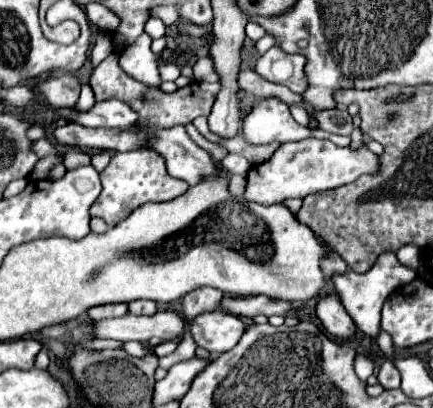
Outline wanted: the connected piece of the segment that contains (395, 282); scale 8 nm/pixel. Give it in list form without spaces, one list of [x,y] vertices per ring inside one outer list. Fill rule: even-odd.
[[[383,252],[381,258],[377,258],[377,262],[373,264],[371,270],[357,274],[357,272],[345,272],[345,274],[333,274],[331,280],[335,284],[335,290],[341,296],[341,302],[345,304],[349,316],[355,320],[357,328],[363,330],[365,334],[369,334],[371,338],[377,338],[379,334],[379,326],[381,326],[381,306],[385,302],[385,298],[395,292],[397,288],[401,288],[403,284],[409,284],[417,278],[417,272],[413,272],[411,268],[399,264],[397,256],[391,252]]]

